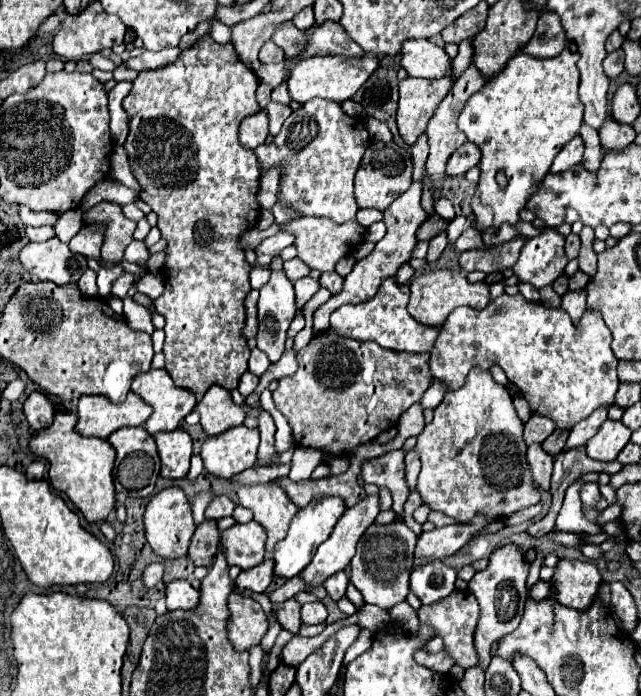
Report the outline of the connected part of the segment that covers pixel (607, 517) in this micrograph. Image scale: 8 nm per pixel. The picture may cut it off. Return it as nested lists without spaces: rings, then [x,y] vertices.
[[[613,504],[608,506],[604,511],[602,511],[598,518],[598,523],[600,526],[603,526],[605,523],[609,521],[613,521],[617,519],[621,515],[621,505],[620,504]]]

